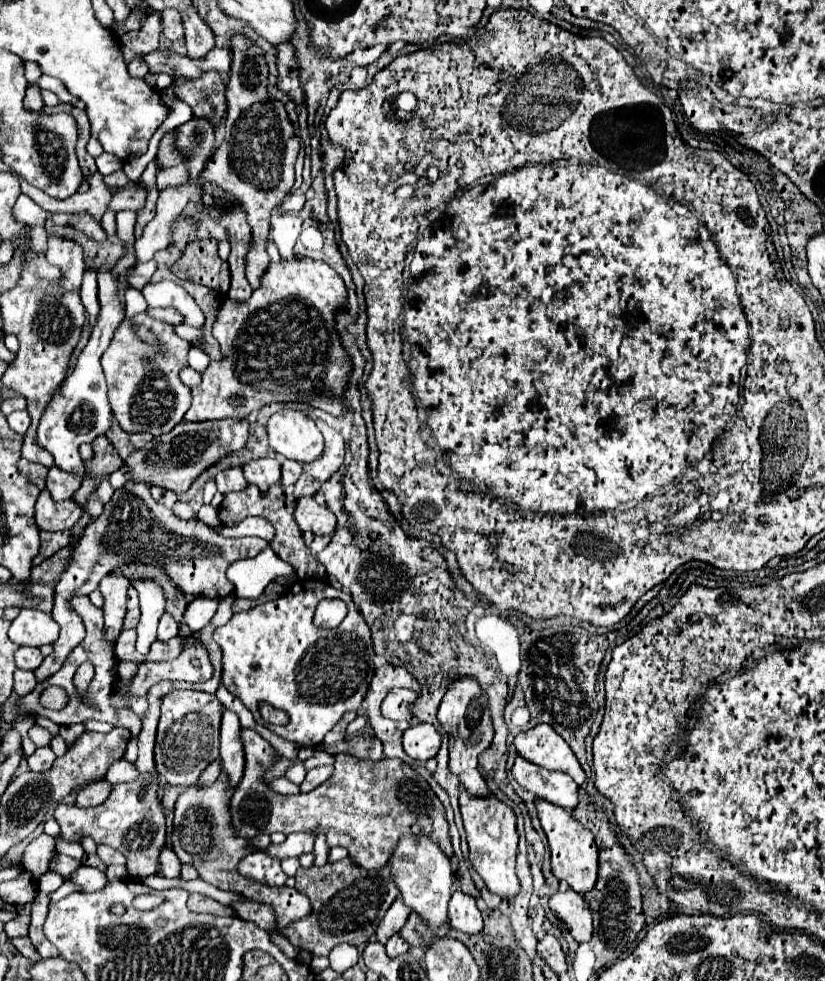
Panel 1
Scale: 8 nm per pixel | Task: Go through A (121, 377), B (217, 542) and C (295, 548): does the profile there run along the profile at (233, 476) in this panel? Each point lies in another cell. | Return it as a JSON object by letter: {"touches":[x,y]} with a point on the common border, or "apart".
{"A":"apart","B":"apart","C":{"touches":[236,490]}}

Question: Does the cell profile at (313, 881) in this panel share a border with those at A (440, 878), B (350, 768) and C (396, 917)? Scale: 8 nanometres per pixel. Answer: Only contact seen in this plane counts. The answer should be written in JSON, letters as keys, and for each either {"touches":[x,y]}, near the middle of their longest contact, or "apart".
{"A":{"touches":[393,878]},"B":{"touches":[365,867]},"C":{"touches":[384,914]}}

